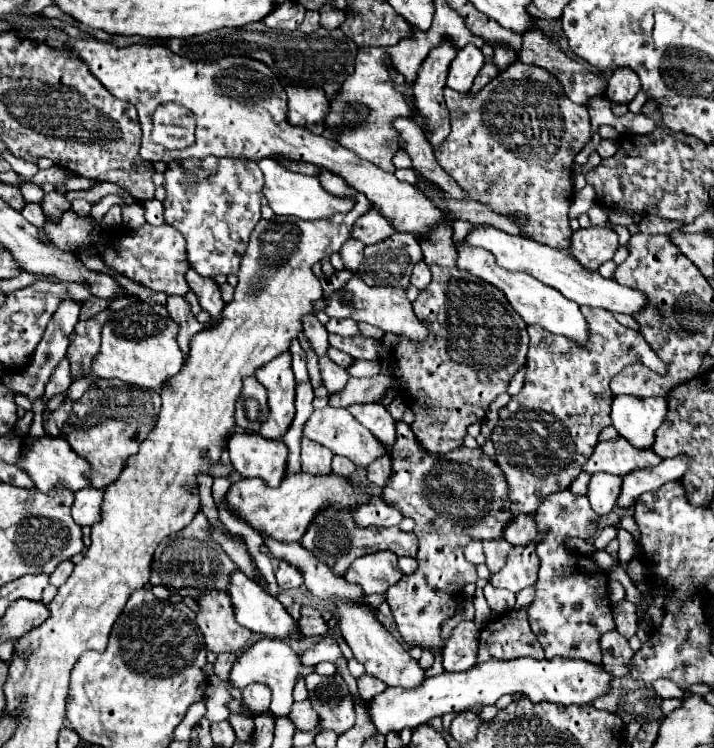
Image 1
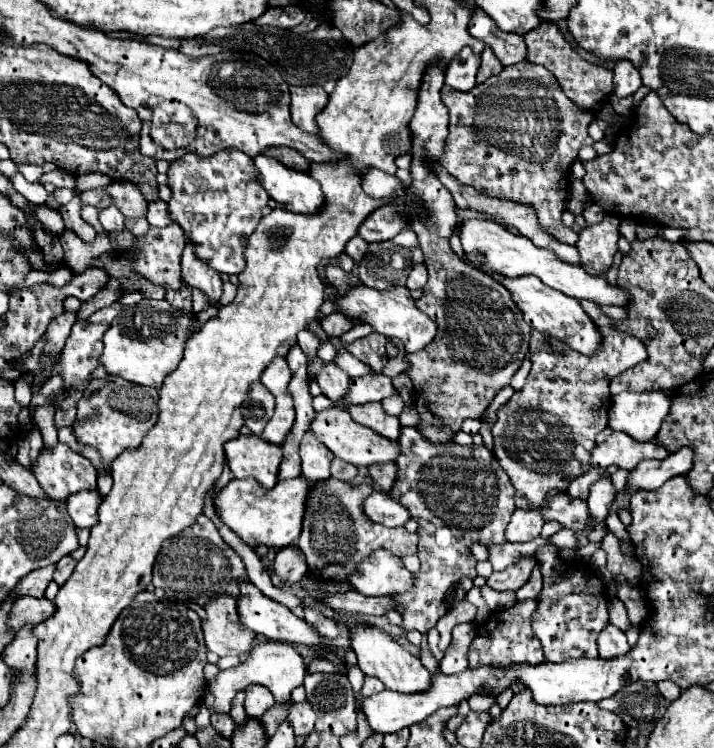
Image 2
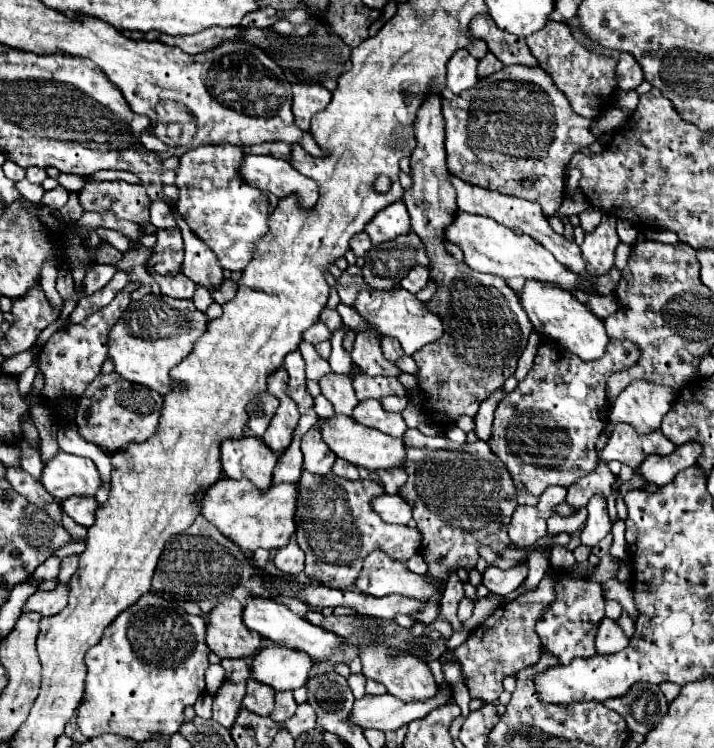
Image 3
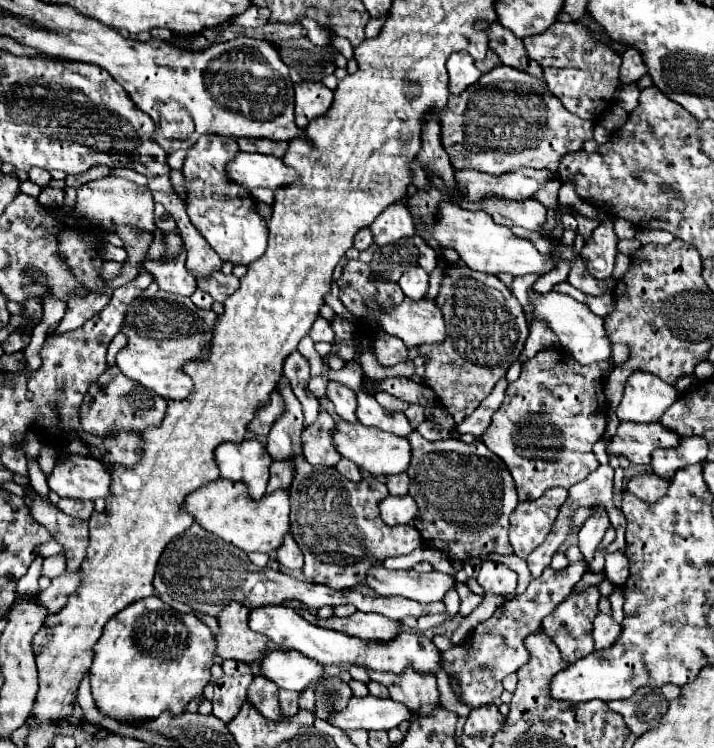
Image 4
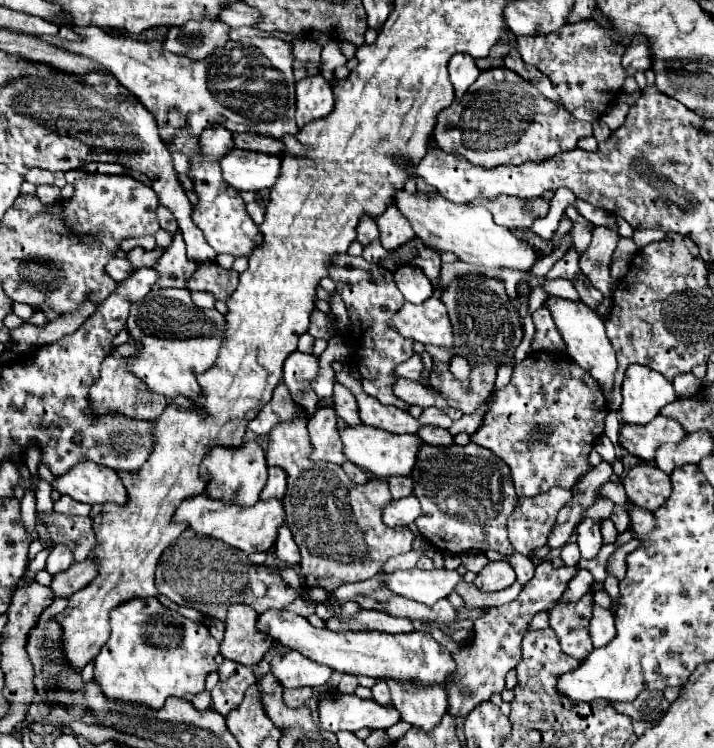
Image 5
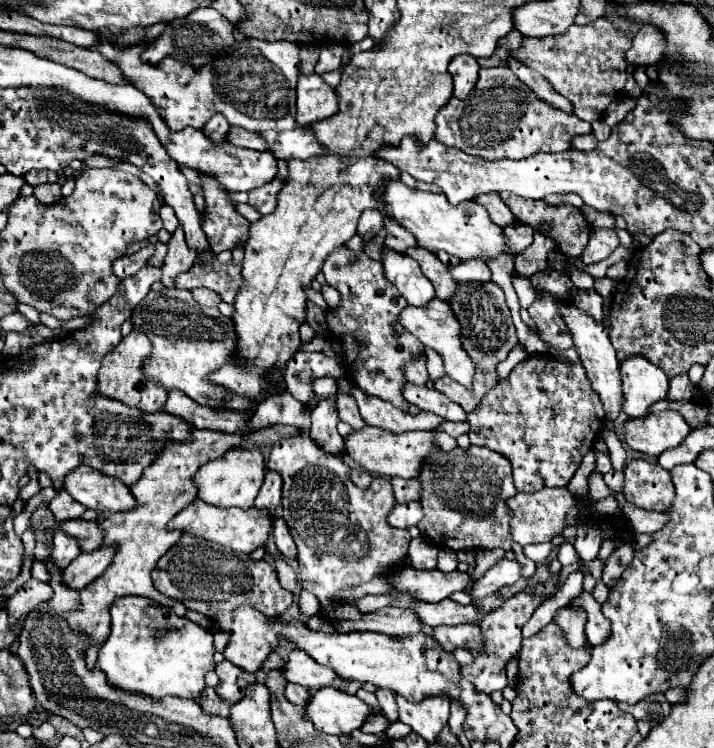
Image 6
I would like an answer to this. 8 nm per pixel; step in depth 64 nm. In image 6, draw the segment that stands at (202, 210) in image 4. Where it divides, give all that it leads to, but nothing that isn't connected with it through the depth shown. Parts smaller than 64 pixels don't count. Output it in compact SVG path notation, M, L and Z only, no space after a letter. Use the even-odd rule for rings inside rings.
M222 114L212 116L210 122L204 126L206 136L210 136L210 140L214 140L214 144L226 144L226 132L228 132L228 122ZM222 184L204 186L204 212L202 230L210 242L214 254L222 250L234 250L246 246L250 222L236 210L236 202L230 200L228 190Z

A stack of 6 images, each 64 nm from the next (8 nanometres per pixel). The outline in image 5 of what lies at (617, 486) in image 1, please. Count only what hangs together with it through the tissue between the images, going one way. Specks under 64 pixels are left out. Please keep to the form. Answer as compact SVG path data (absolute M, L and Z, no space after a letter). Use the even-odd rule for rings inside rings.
M586 518L576 528L576 532L578 532L578 546L580 546L580 552L582 552L582 558L586 558L586 560L592 560L598 554L598 550L602 548L600 524L602 524L602 520Z

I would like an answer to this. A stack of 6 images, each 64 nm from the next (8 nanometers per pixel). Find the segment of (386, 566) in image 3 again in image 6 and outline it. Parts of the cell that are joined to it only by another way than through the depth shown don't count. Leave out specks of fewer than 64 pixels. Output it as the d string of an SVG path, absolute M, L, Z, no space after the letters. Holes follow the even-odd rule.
M404 568L394 574L394 588L398 592L406 592L422 602L440 602L448 598L452 592L464 590L470 582L470 576L464 572L442 572L442 570L416 570Z

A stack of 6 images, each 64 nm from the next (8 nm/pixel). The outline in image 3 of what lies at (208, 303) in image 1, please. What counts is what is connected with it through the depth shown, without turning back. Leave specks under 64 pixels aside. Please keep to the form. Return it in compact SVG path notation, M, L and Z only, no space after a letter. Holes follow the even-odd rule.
M176 216L178 228L182 230L184 238L184 262L182 262L182 274L190 278L196 286L204 286L208 290L222 284L222 268L218 266L216 256L206 248L198 236L194 236L188 228L188 224Z

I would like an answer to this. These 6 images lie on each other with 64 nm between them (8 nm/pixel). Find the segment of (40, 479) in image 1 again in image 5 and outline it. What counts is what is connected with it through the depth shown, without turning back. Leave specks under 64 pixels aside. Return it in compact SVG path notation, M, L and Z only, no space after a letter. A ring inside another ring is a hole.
M90 460L74 464L74 468L66 472L66 476L56 476L52 486L62 496L70 496L84 504L104 504L104 502L126 504L126 490L118 474Z

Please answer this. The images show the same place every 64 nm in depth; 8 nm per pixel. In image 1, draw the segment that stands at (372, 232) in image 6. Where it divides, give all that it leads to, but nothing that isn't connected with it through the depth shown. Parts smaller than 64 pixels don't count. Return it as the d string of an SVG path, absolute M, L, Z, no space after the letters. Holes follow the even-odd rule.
M348 240L342 248L340 248L340 256L342 256L342 264L344 270L358 274L358 266L364 258L364 244L360 240Z

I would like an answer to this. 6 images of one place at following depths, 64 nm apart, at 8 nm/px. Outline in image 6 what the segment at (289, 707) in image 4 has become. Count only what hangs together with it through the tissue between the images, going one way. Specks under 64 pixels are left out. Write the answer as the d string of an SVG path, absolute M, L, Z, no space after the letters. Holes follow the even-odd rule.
M288 684L286 690L286 700L292 702L292 704L298 704L298 706L306 706L306 700L310 700L310 688L306 686L296 686L296 684Z

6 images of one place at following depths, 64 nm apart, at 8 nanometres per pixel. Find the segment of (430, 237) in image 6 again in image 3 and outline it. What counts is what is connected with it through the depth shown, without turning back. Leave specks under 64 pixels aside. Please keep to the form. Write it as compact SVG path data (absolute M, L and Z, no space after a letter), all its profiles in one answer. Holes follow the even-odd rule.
M466 212L456 214L454 222L446 228L446 240L458 244L464 252L464 262L478 272L496 274L506 280L514 276L534 278L540 282L550 282L566 292L574 292L574 290L596 292L596 288L588 280L580 278L578 274L570 272L566 266L562 266L558 260L554 260L554 256L546 248L542 248L536 240L532 240L526 234L514 234L510 228L486 216L476 216L476 214L466 214Z

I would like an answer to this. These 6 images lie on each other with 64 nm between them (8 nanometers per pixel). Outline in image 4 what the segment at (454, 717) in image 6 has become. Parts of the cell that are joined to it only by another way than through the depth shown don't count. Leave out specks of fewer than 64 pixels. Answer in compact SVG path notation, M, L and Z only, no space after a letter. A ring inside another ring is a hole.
M586 560L574 562L564 570L546 568L540 578L530 582L524 594L496 608L496 612L488 620L478 624L474 632L462 644L442 652L442 658L444 658L442 668L460 680L466 704L478 708L478 706L494 702L494 698L498 698L504 692L502 688L504 676L518 672L518 668L522 668L530 660L530 654L526 652L526 646L524 646L524 638L540 630L542 618L548 612L552 612L570 594L574 584L580 582L580 578L586 572L588 572Z

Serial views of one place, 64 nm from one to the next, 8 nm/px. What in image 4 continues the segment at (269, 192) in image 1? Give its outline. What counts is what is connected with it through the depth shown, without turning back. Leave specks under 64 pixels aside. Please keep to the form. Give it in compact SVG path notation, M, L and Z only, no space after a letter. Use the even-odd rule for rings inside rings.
M240 152L228 164L228 176L248 190L254 188L278 190L298 180L298 172L294 174L292 168L288 168L280 158L248 152Z

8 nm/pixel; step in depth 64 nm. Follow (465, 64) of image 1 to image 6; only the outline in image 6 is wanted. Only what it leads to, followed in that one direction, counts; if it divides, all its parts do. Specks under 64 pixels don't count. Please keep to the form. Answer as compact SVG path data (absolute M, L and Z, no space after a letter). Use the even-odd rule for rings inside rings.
M460 54L456 56L450 66L448 66L448 72L452 74L452 80L454 80L454 96L456 98L466 98L470 94L470 90L474 88L476 80L478 80L478 62L474 56L470 54Z

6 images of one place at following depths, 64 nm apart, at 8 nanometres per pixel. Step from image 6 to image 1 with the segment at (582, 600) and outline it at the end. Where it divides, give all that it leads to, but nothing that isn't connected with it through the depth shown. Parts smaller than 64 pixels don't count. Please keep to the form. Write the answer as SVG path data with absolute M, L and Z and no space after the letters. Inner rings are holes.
M606 632L602 636L602 656L604 656L604 668L610 672L614 678L622 678L630 672L630 660L634 658L632 648L628 646L628 640L614 632Z

